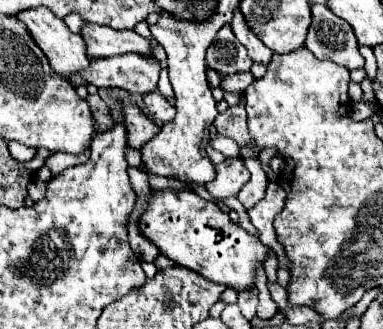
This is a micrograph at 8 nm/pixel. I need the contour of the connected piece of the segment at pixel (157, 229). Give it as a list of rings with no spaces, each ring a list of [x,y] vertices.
[[[188,190],[154,192],[140,218],[140,230],[176,264],[202,274],[206,280],[234,288],[236,292],[254,290],[256,270],[270,256],[270,248],[266,248],[258,236],[252,236],[242,226],[234,224],[214,202],[202,200]]]

